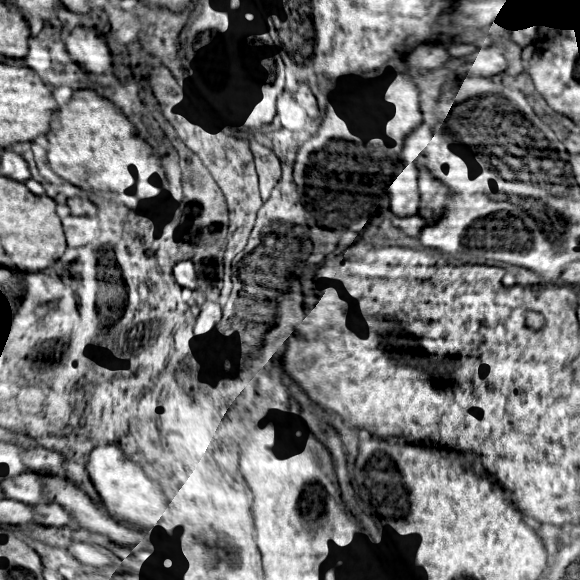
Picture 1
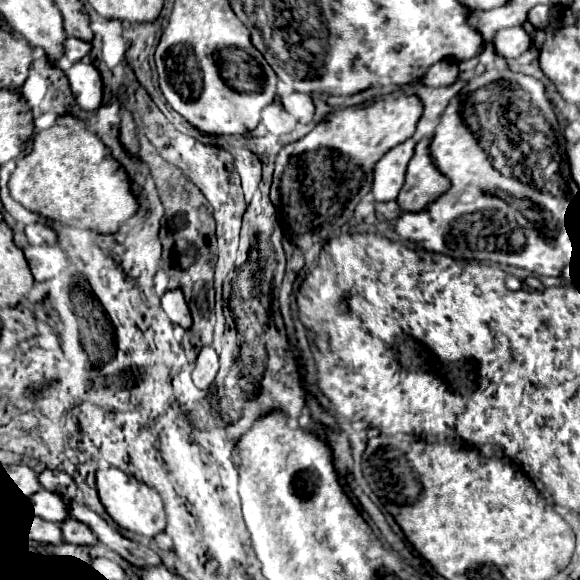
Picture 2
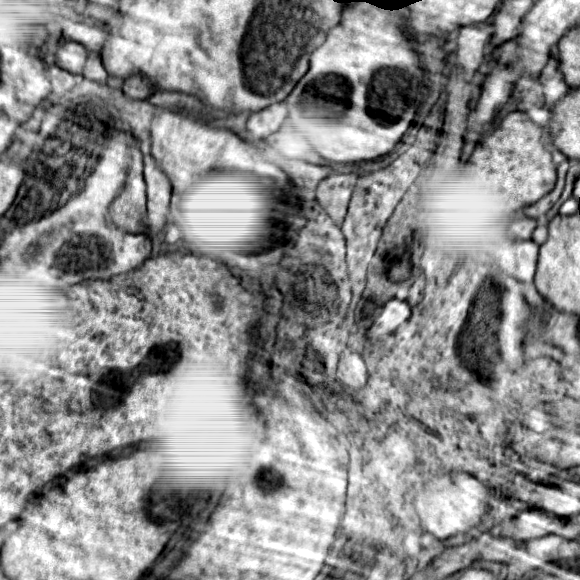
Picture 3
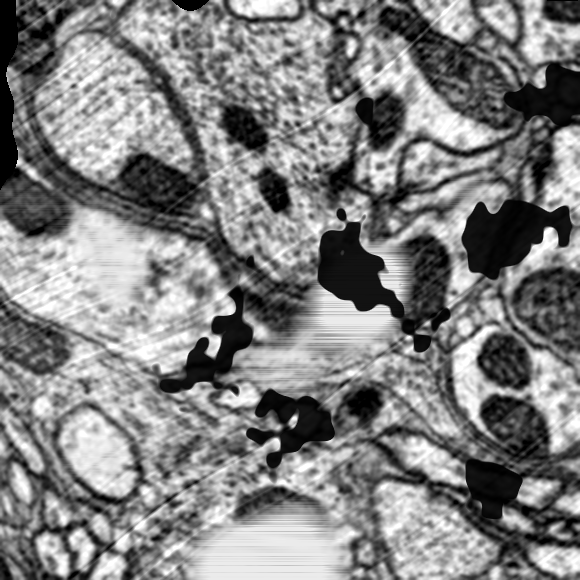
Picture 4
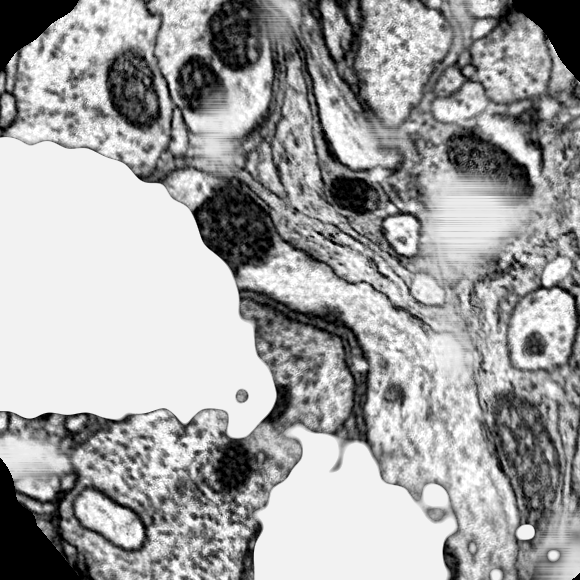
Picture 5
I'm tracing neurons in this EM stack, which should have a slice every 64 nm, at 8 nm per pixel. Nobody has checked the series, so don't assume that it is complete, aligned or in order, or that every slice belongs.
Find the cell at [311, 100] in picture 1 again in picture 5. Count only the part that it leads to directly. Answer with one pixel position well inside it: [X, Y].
[179, 143]

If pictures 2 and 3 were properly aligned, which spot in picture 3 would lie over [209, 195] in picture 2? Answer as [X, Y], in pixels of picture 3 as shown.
[386, 215]

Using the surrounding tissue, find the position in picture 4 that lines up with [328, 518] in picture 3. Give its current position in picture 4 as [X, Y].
[80, 325]

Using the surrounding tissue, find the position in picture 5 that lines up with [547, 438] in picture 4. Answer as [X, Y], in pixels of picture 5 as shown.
[224, 4]

